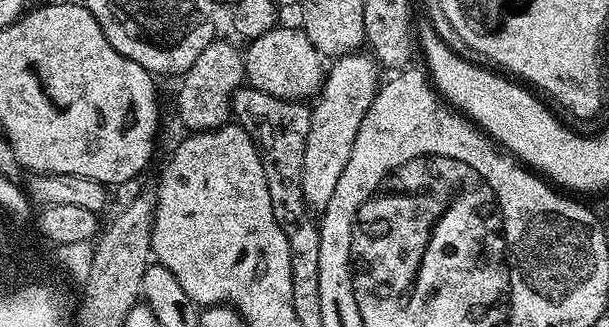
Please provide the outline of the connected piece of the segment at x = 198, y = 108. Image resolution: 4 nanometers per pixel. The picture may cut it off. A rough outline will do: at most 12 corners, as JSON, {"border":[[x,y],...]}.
{"border":[[215,38],[180,77],[189,130],[230,123],[242,49]]}

